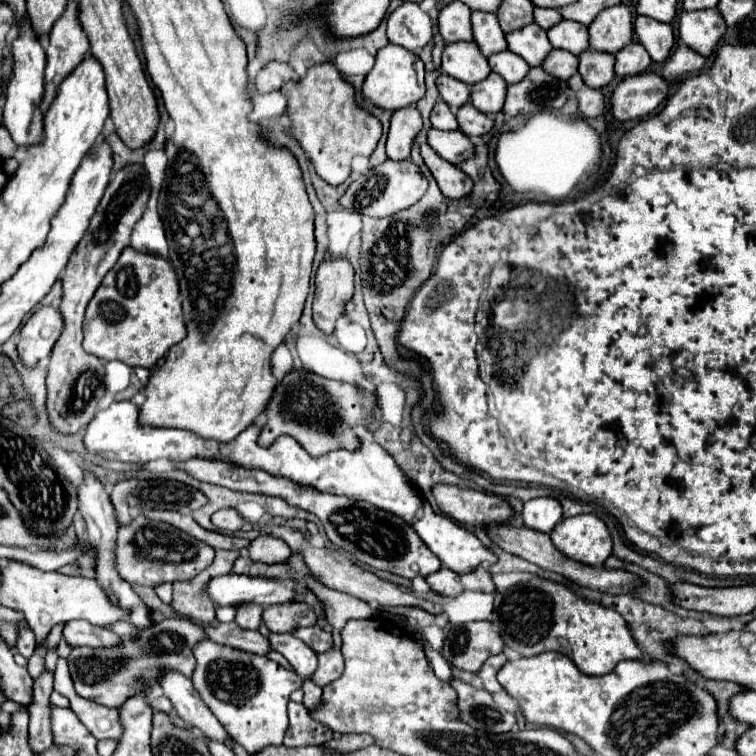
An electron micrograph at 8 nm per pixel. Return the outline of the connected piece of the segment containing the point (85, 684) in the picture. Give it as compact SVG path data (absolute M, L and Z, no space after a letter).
M165 619L161 623L155 623L143 635L139 635L139 641L131 637L131 639L123 639L115 647L97 647L97 649L73 647L71 655L67 657L67 663L69 663L75 691L83 699L119 709L137 691L145 691L145 687L147 691L151 691L159 681L161 671L165 669L173 669L191 677L195 669L191 649L193 649L193 643L201 639L205 639L205 633L203 629L197 629L195 623L189 623L183 619Z

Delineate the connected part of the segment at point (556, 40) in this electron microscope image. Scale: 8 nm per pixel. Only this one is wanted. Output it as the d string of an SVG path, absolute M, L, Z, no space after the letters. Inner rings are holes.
M561 21L555 27L551 27L547 31L547 37L551 41L551 45L555 49L565 49L573 55L579 55L587 49L587 41L589 41L589 31L585 25L581 23L573 23L573 21Z

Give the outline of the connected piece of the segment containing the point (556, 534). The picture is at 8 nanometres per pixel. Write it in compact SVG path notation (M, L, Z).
M575 515L561 519L551 531L553 545L569 559L601 567L611 555L611 535L597 515Z

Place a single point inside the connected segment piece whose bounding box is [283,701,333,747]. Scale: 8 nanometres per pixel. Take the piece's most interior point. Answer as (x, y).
(302, 731)

